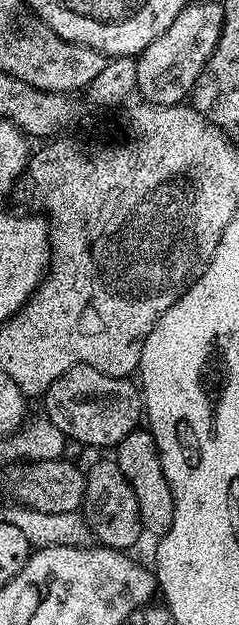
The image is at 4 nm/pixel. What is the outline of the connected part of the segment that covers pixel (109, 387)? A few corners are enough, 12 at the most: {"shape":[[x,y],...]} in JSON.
{"shape":[[74,366],[45,417],[71,443],[117,447],[144,418],[130,378]]}

